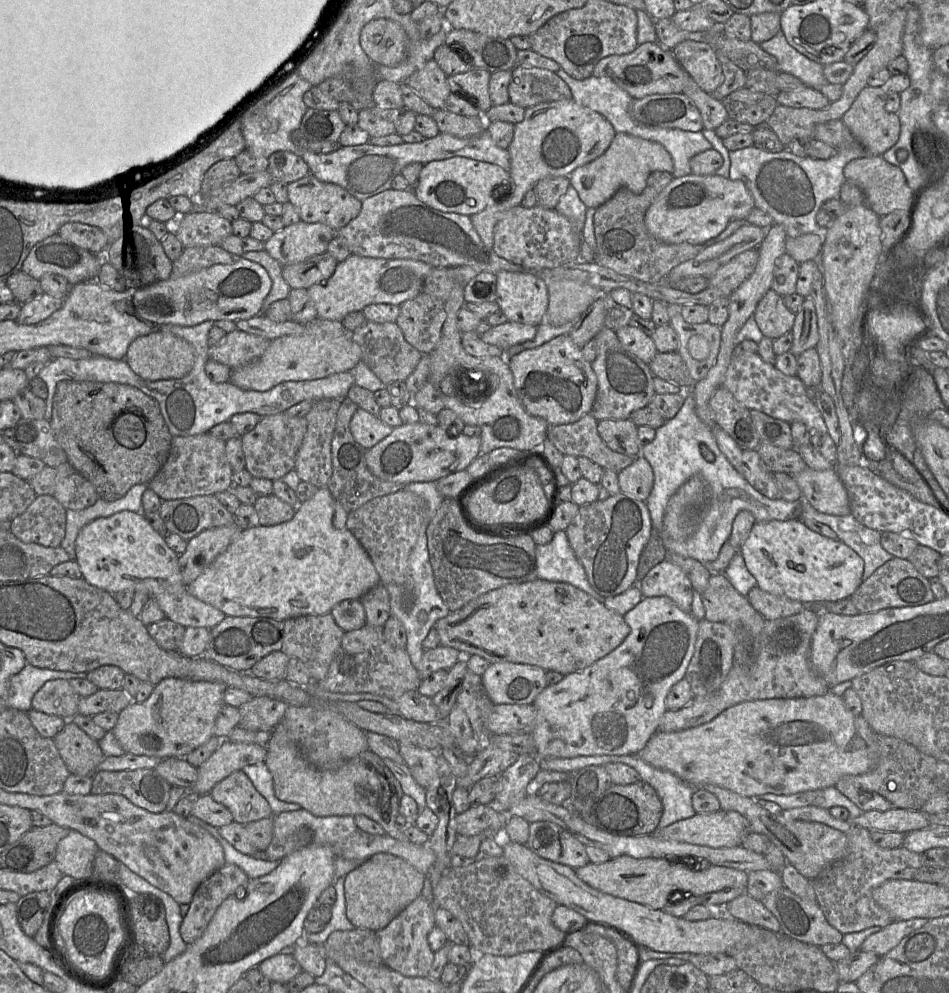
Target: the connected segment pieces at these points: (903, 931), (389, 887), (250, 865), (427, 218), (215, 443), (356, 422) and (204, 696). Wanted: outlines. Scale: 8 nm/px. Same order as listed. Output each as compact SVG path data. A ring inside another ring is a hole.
M926 918L893 920L880 931L868 936L860 946L864 952L872 952L879 957L892 950L906 935L921 928L928 922Z
M377 853L344 876L346 916L356 928L378 931L427 890L427 876L404 859Z
M192 814L186 819L192 824L205 829L215 840L217 840L223 848L225 862L240 867L247 874L250 880L271 873L280 863L280 861L259 860L255 859L251 855L243 854L227 842L220 835L217 828L207 824Z
M408 188L380 192L362 201L359 214L335 231L337 238L351 254L385 259L411 259L433 268L470 266L477 273L486 271L527 272L522 266L499 257L482 242L470 216L442 212L421 202Z
M208 433L193 436L174 436L167 459L147 487L162 501L215 495L232 489L233 470L226 457L225 441Z
M358 408L350 420L349 430L354 440L368 450L386 438L393 428L381 421L378 416Z
M163 679L146 701L132 701L123 709L111 731L127 754L159 759L185 758L214 736L217 717L225 706L226 689L222 683Z

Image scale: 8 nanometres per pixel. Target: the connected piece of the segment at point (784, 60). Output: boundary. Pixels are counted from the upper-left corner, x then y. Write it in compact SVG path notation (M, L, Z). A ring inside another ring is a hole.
M781 30L759 46L777 59L778 72L792 74L805 85L817 90L828 83L823 74L823 66L793 48Z

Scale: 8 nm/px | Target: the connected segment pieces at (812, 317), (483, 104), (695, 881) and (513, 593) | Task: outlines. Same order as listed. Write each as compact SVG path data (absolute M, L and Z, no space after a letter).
M806 297L801 309L795 314L791 329L793 344L790 349L795 356L810 348L815 348L819 341L817 315L813 301Z
M472 68L465 73L449 76L447 82L450 92L463 100L471 100L487 112L492 107L489 95L489 80L491 73L484 69Z
M619 856L603 863L589 862L575 869L575 873L579 879L598 891L645 905L654 910L662 910L678 896L702 896L728 888L745 890L748 872L692 861L695 860L636 859L630 856Z
M537 578L534 581L524 582L520 584L507 584L497 589L491 590L485 594L479 595L475 599L468 602L460 609L450 612L446 617L438 619L434 628L436 629L440 645L457 649L462 656L478 655L486 659L490 664L499 662L521 663L539 666L545 671L552 670L562 675L583 670L592 665L599 659L617 648L629 635L630 627L624 621L622 615L615 611L607 609L604 604L598 602L586 592L576 588L575 586L564 582L552 582Z

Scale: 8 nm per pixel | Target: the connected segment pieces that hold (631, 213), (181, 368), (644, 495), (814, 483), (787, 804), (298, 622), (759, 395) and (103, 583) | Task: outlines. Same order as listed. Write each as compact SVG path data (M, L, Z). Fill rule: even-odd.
M664 171L652 172L639 194L621 187L606 202L596 208L593 225L595 236L594 262L618 274L631 276L648 283L664 280L679 264L694 258L705 246L664 243L654 238L645 225L645 213L657 196L672 181L673 175Z
M157 330L133 340L124 359L132 371L144 380L179 379L192 369L195 350L186 340L169 332Z
M637 456L631 465L617 475L622 493L632 495L642 501L647 500L653 488L654 473L643 456Z
M806 467L793 477L803 498L817 511L835 516L851 513L847 490L835 467L822 471Z
M835 786L799 792L792 795L775 795L772 793L767 793L751 798L755 800L762 799L772 801L778 804L782 810L804 806L816 806L828 810L834 806L842 806L849 811L849 816L851 819L860 816L863 812Z
M328 613L291 618L283 621L283 631L284 641L281 651L289 658L301 660L307 667L313 682L319 682L324 679L345 633L336 624L333 616Z
M743 353L731 358L722 386L747 409L754 409L788 423L802 422L809 433L810 443L830 463L836 462L837 445L829 435L825 421L811 399L811 389L795 375L788 376L774 364L766 363L755 353Z
M121 511L109 517L101 517L85 525L75 541L75 561L79 564L84 578L89 584L115 594L122 590L147 591L153 597L165 618L187 627L205 627L212 629L218 625L226 615L219 609L192 596L183 581L178 564L178 557L166 544L165 539L157 533L146 521L142 512Z

